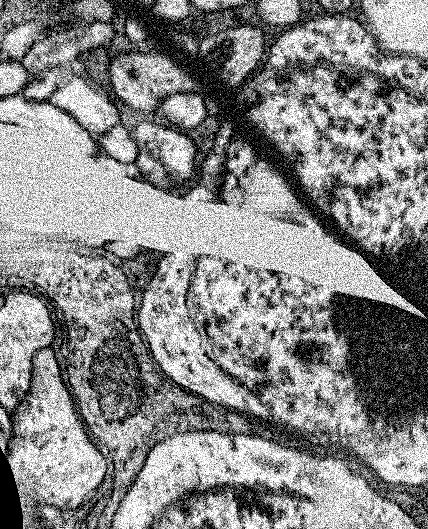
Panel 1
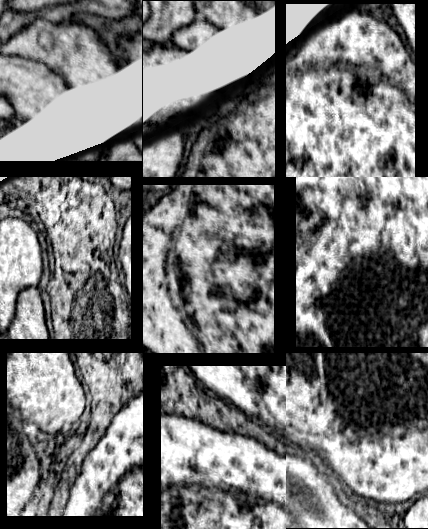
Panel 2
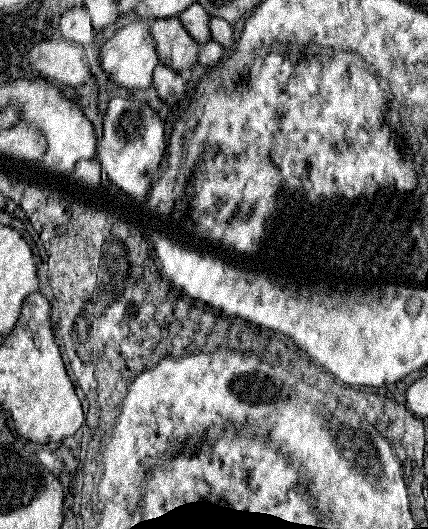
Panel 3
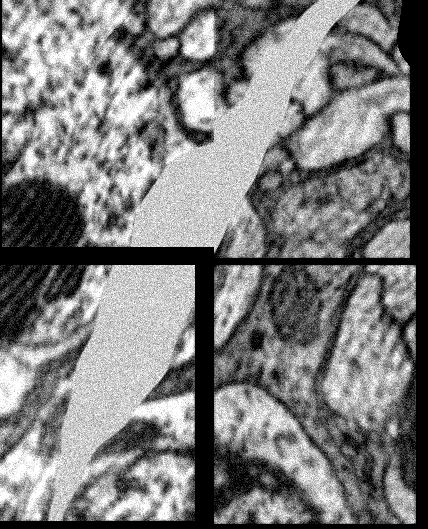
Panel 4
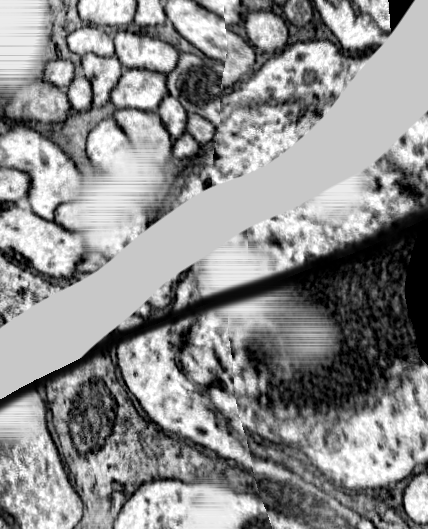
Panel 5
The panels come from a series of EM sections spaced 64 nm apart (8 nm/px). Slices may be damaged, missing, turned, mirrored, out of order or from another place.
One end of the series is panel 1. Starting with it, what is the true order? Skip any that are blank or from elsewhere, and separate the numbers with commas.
1, 2, 4, 5, 3

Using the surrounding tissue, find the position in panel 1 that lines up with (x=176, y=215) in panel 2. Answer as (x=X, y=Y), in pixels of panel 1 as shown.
(x=196, y=258)

